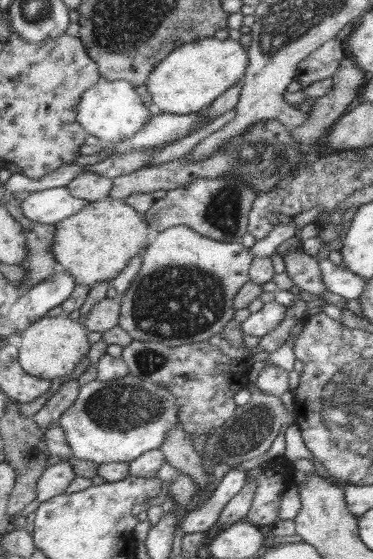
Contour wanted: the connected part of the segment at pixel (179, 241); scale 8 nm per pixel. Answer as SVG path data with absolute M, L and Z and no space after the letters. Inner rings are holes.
M169 226L165 230L154 235L148 244L147 248L143 252L141 270L139 274L133 280L129 290L125 292L125 296L118 300L120 303L121 314L119 316L119 326L126 330L133 340L141 340L143 342L157 342L165 344L165 346L174 347L181 346L183 344L197 343L204 340L209 340L211 336L215 336L218 332L223 330L223 327L233 319L233 314L236 311L234 307L234 298L239 289L243 287L249 281L248 271L252 263L253 254L250 249L245 247L243 243L237 242L221 242L221 240L213 240L213 238L207 238L201 234L197 234L189 226Z

